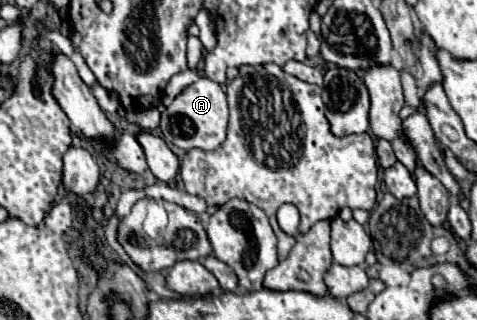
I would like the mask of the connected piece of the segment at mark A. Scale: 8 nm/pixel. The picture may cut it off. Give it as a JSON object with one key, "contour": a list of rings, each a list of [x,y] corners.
{"contour":[[[201,76],[197,82],[183,88],[183,92],[177,94],[175,100],[165,108],[165,112],[161,114],[159,128],[165,142],[173,142],[177,148],[215,150],[225,140],[227,118],[229,118],[229,108],[223,88],[217,82],[209,80],[207,76]]]}

